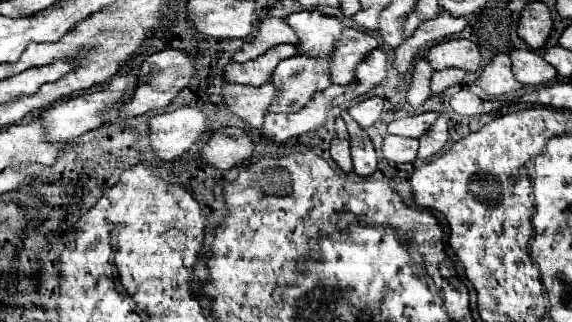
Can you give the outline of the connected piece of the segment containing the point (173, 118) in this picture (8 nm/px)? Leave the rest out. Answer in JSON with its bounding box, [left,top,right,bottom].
[149,107,205,163]

